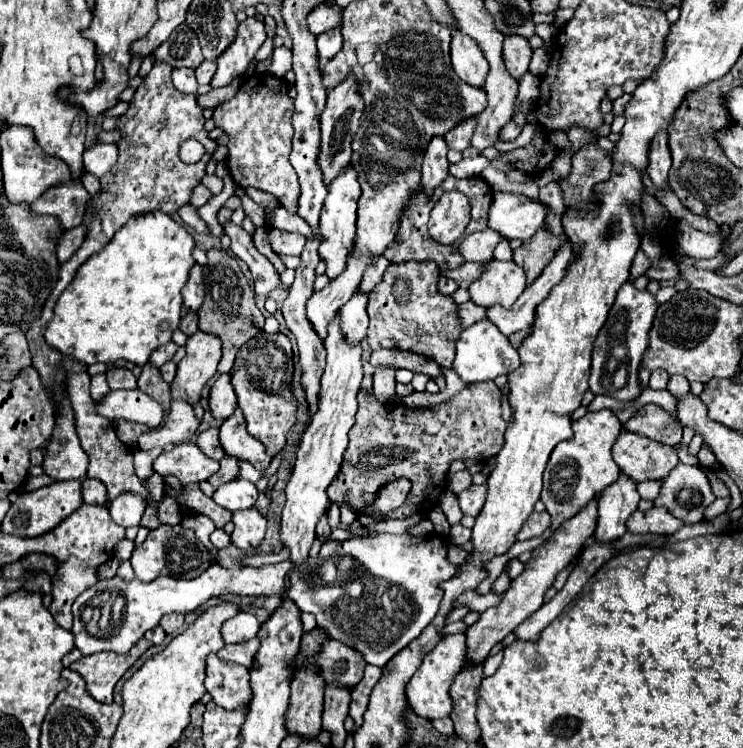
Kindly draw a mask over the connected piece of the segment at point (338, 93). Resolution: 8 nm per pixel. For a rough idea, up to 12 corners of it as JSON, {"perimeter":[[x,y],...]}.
{"perimeter":[[354,78],[328,92],[320,116],[324,184],[350,166],[364,102]]}

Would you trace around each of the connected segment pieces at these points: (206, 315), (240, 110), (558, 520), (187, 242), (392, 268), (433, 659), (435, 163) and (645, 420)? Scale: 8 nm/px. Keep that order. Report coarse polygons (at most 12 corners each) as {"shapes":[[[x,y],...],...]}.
{"shapes":[[[208,250],[198,328],[220,336],[232,368],[264,328],[238,260]],[[248,76],[214,124],[242,188],[298,210],[284,80]],[[610,410],[572,422],[544,470],[552,528],[612,484]],[[130,218],[80,266],[46,342],[138,366],[180,324],[194,238]],[[434,262],[390,264],[368,344],[452,366],[458,306]],[[444,636],[406,686],[428,720],[450,716],[466,636]],[[432,138],[422,160],[430,198],[448,176],[448,146]],[[646,404],[624,430],[668,446],[682,440],[678,420]]]}

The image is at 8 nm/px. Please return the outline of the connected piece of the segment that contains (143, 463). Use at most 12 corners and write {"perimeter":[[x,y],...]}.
{"perimeter":[[162,448],[134,454],[136,476],[144,484],[152,476],[152,462]]}

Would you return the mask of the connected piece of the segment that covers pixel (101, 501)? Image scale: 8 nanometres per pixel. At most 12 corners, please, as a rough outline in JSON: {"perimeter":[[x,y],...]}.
{"perimeter":[[82,480],[86,504],[108,506],[108,492],[100,480]]}

